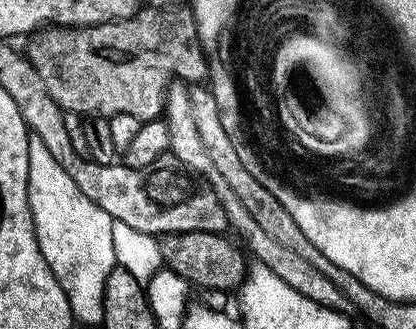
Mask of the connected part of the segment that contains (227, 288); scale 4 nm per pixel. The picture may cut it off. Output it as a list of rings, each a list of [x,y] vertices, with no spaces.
[[[199,231],[164,234],[159,239],[163,267],[179,275],[187,284],[195,286],[196,283],[199,287],[205,287],[208,292],[234,292],[242,288],[243,281],[247,278],[249,263],[248,260],[243,260],[244,252],[239,252],[227,238],[226,234]]]

